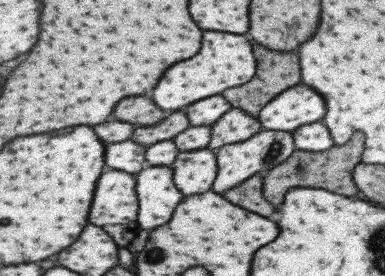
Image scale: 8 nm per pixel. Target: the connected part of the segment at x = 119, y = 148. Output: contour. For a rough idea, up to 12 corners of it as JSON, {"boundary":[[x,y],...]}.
{"boundary":[[105,146],[105,166],[135,175],[146,165],[146,147]]}

